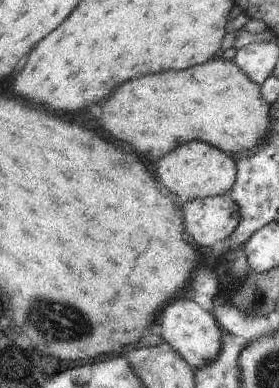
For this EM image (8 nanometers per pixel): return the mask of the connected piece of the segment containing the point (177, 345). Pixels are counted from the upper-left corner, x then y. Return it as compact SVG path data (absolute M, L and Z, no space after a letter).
M191 299L171 300L159 312L155 330L191 367L201 368L209 361L215 360L221 352L221 334L223 330L210 312L205 312L199 304Z

